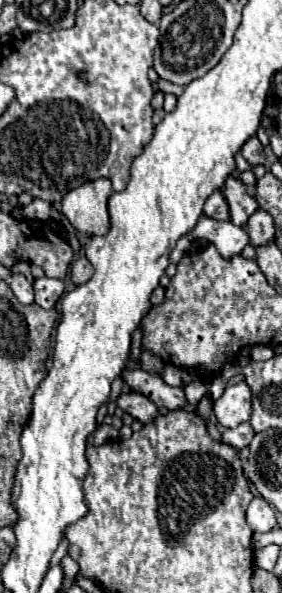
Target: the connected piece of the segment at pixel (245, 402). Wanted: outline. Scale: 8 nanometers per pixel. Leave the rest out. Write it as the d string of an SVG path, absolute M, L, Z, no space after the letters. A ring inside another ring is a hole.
M246 382L232 384L214 402L214 414L220 426L234 428L252 416L252 392Z

